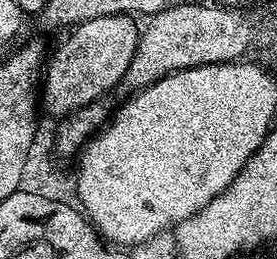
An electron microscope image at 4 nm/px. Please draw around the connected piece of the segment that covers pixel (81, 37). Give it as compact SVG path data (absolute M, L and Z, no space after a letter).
M105 16L77 25L44 65L40 81L41 107L57 118L65 118L84 106L99 103L105 92L121 85L132 58L138 53L140 28L134 23L133 16Z

